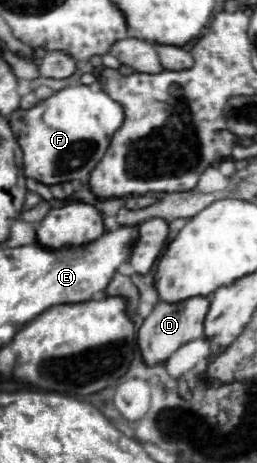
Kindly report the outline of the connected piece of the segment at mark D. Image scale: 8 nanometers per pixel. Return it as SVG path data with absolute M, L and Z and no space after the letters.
M195 296L187 298L179 304L167 304L157 302L153 312L143 320L141 328L137 330L137 346L141 350L143 362L147 366L155 366L159 362L165 362L181 344L187 344L191 340L197 340L203 336L203 320L209 310L209 298Z

